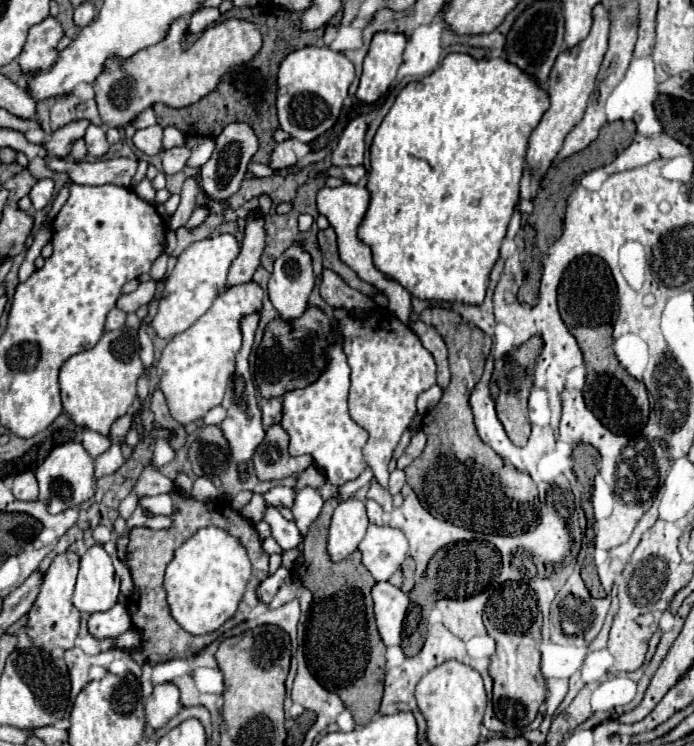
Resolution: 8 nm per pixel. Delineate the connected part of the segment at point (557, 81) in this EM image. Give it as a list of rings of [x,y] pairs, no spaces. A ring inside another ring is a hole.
[[[600,2],[596,4],[596,8],[592,10],[592,28],[590,34],[580,40],[580,44],[576,44],[576,48],[566,48],[560,52],[560,56],[556,58],[556,64],[550,72],[548,78],[548,96],[550,96],[550,108],[544,112],[540,124],[534,128],[534,132],[530,134],[528,140],[528,154],[526,154],[526,164],[534,170],[538,164],[542,166],[540,174],[544,174],[550,166],[550,162],[556,158],[558,150],[562,148],[562,142],[566,138],[566,134],[580,122],[580,118],[584,116],[586,110],[586,102],[594,90],[594,82],[596,82],[596,74],[600,70],[602,58],[606,54],[608,48],[608,34],[610,34],[610,10]]]

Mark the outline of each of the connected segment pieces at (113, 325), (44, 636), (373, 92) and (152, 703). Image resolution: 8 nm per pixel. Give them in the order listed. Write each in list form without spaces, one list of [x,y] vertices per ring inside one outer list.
[[[112,308],[108,312],[108,318],[106,318],[106,330],[116,330],[116,328],[122,328],[126,322],[126,312],[122,312],[120,308]]]
[[[64,552],[58,554],[50,568],[44,574],[38,598],[34,600],[32,608],[30,608],[30,618],[28,618],[28,636],[44,650],[52,650],[52,648],[72,648],[74,640],[78,636],[78,628],[80,628],[80,612],[78,608],[72,604],[72,592],[74,592],[74,584],[76,584],[76,574],[78,574],[78,554],[74,552]]]
[[[386,30],[386,32],[376,32],[372,36],[368,54],[364,58],[360,86],[356,90],[358,100],[376,102],[390,88],[402,64],[404,44],[408,44],[406,34],[396,34]]]
[[[172,682],[154,686],[154,692],[146,698],[146,724],[158,730],[168,724],[180,712],[180,692]]]

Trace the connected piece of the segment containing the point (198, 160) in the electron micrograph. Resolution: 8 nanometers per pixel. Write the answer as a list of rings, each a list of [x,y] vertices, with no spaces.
[[[188,136],[186,144],[192,150],[192,156],[188,158],[188,166],[202,168],[208,162],[208,158],[210,158],[210,154],[214,150],[214,140],[212,138],[202,140],[200,136]]]

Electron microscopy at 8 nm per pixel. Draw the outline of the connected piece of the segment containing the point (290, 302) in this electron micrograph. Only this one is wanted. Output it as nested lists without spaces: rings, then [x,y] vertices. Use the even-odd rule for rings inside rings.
[[[290,246],[276,262],[268,282],[268,296],[282,320],[294,320],[308,308],[316,276],[310,254],[300,246]]]

